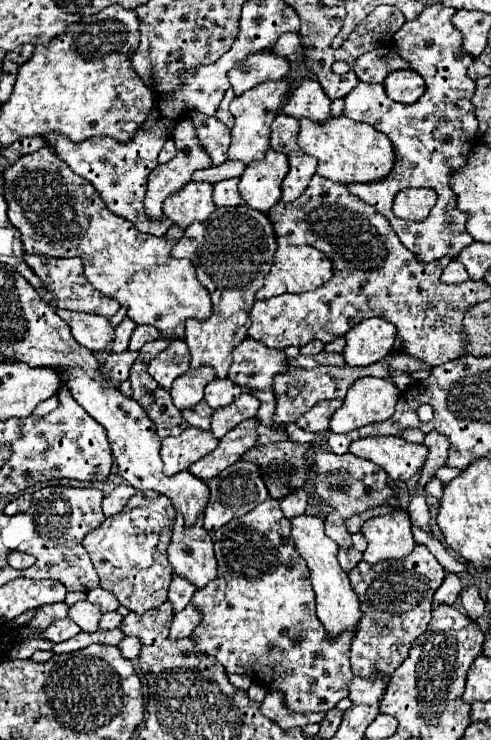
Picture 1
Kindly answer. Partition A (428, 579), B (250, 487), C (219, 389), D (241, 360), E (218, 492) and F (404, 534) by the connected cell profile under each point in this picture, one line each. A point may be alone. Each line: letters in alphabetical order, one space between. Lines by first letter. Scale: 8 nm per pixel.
A
B E
C
D
F

